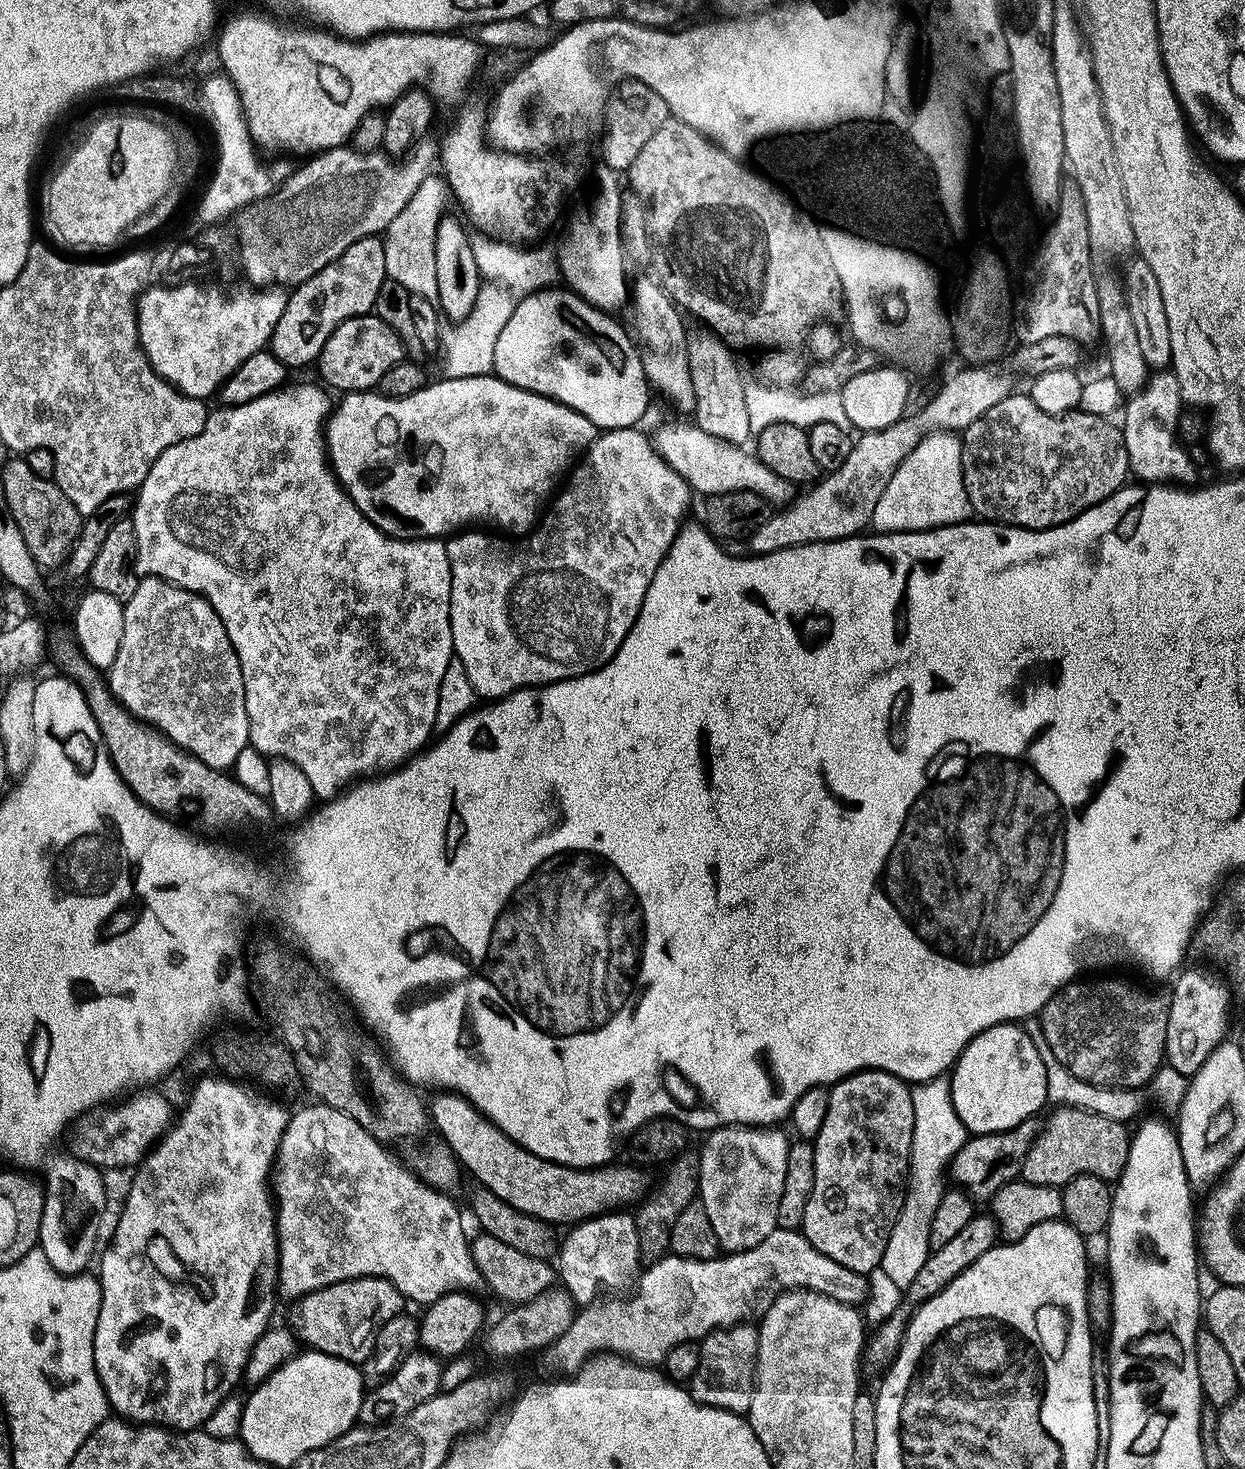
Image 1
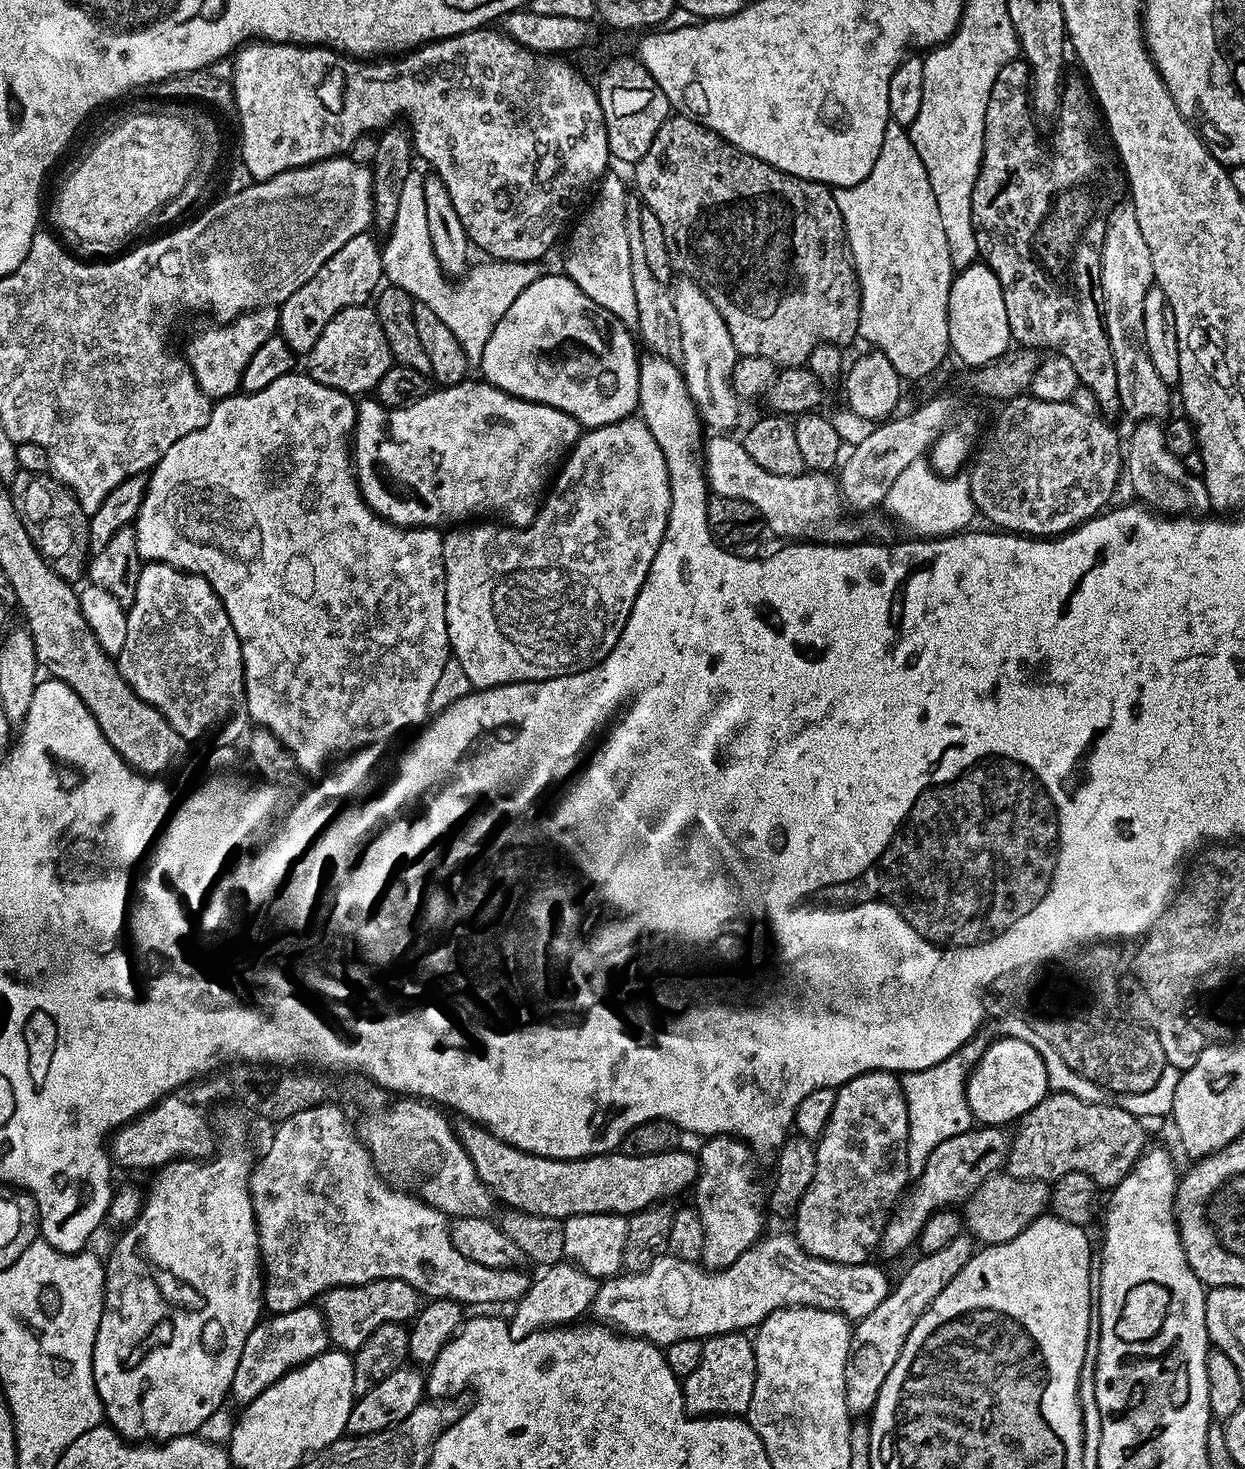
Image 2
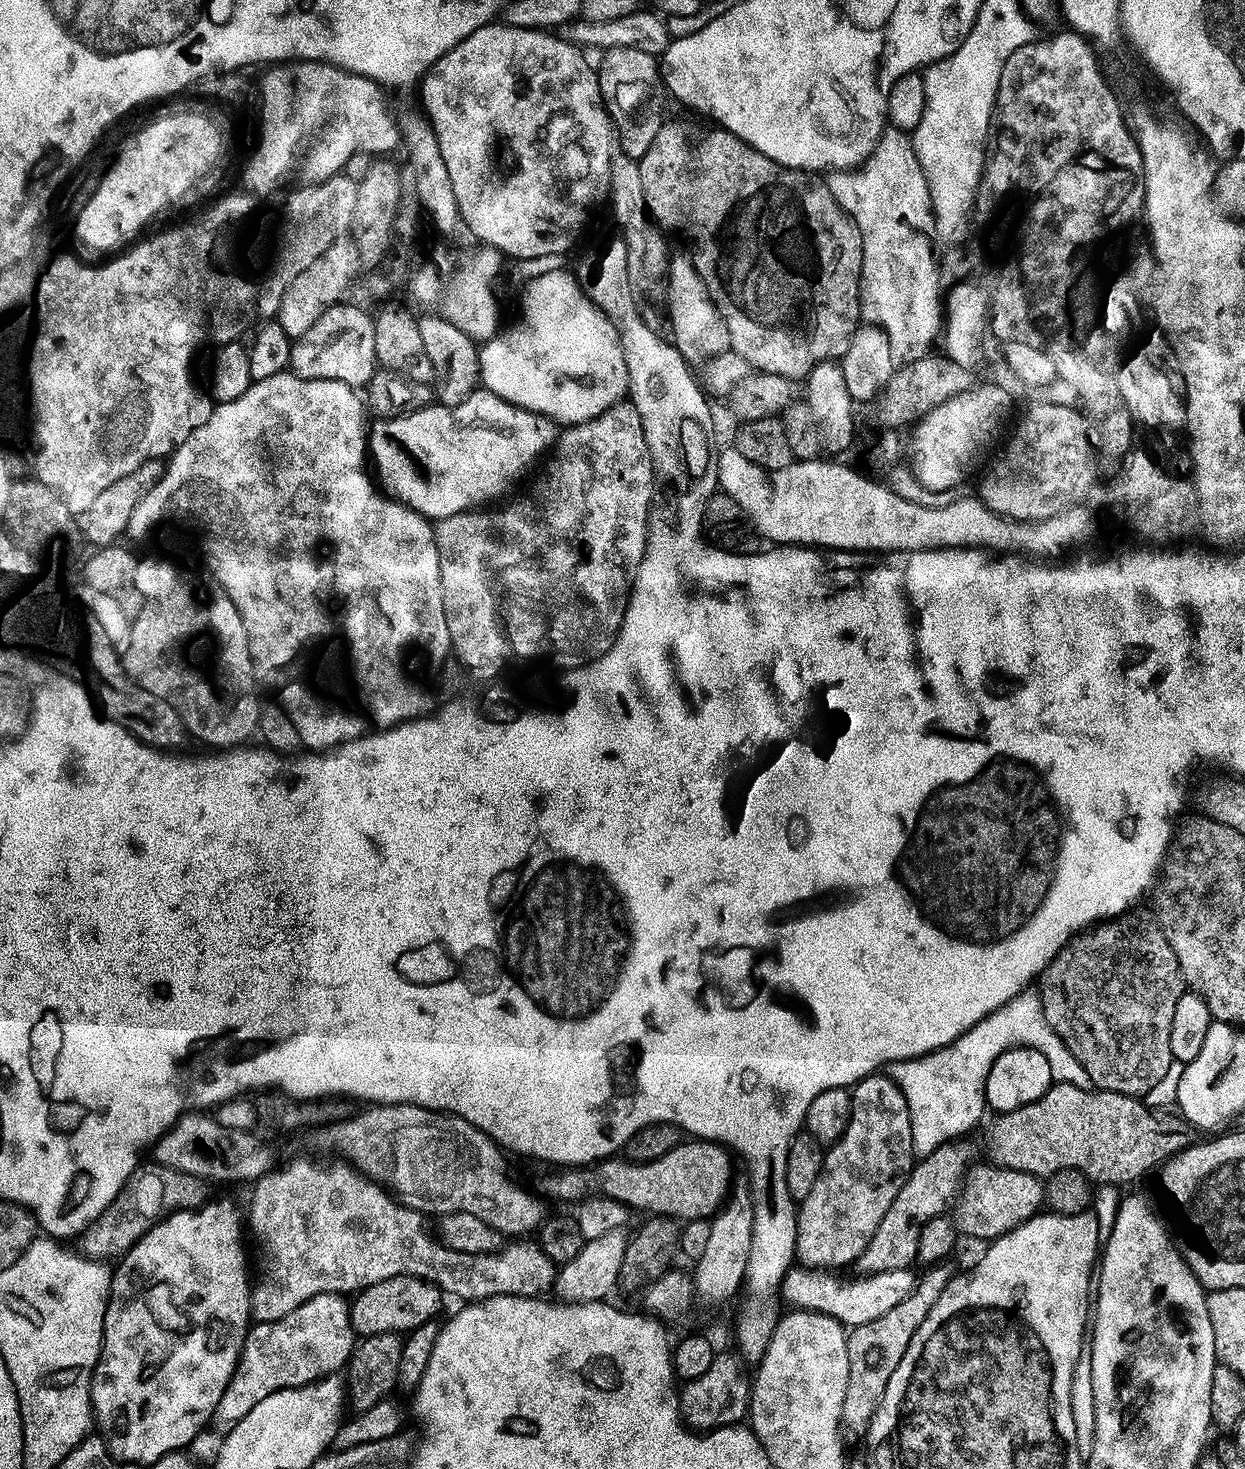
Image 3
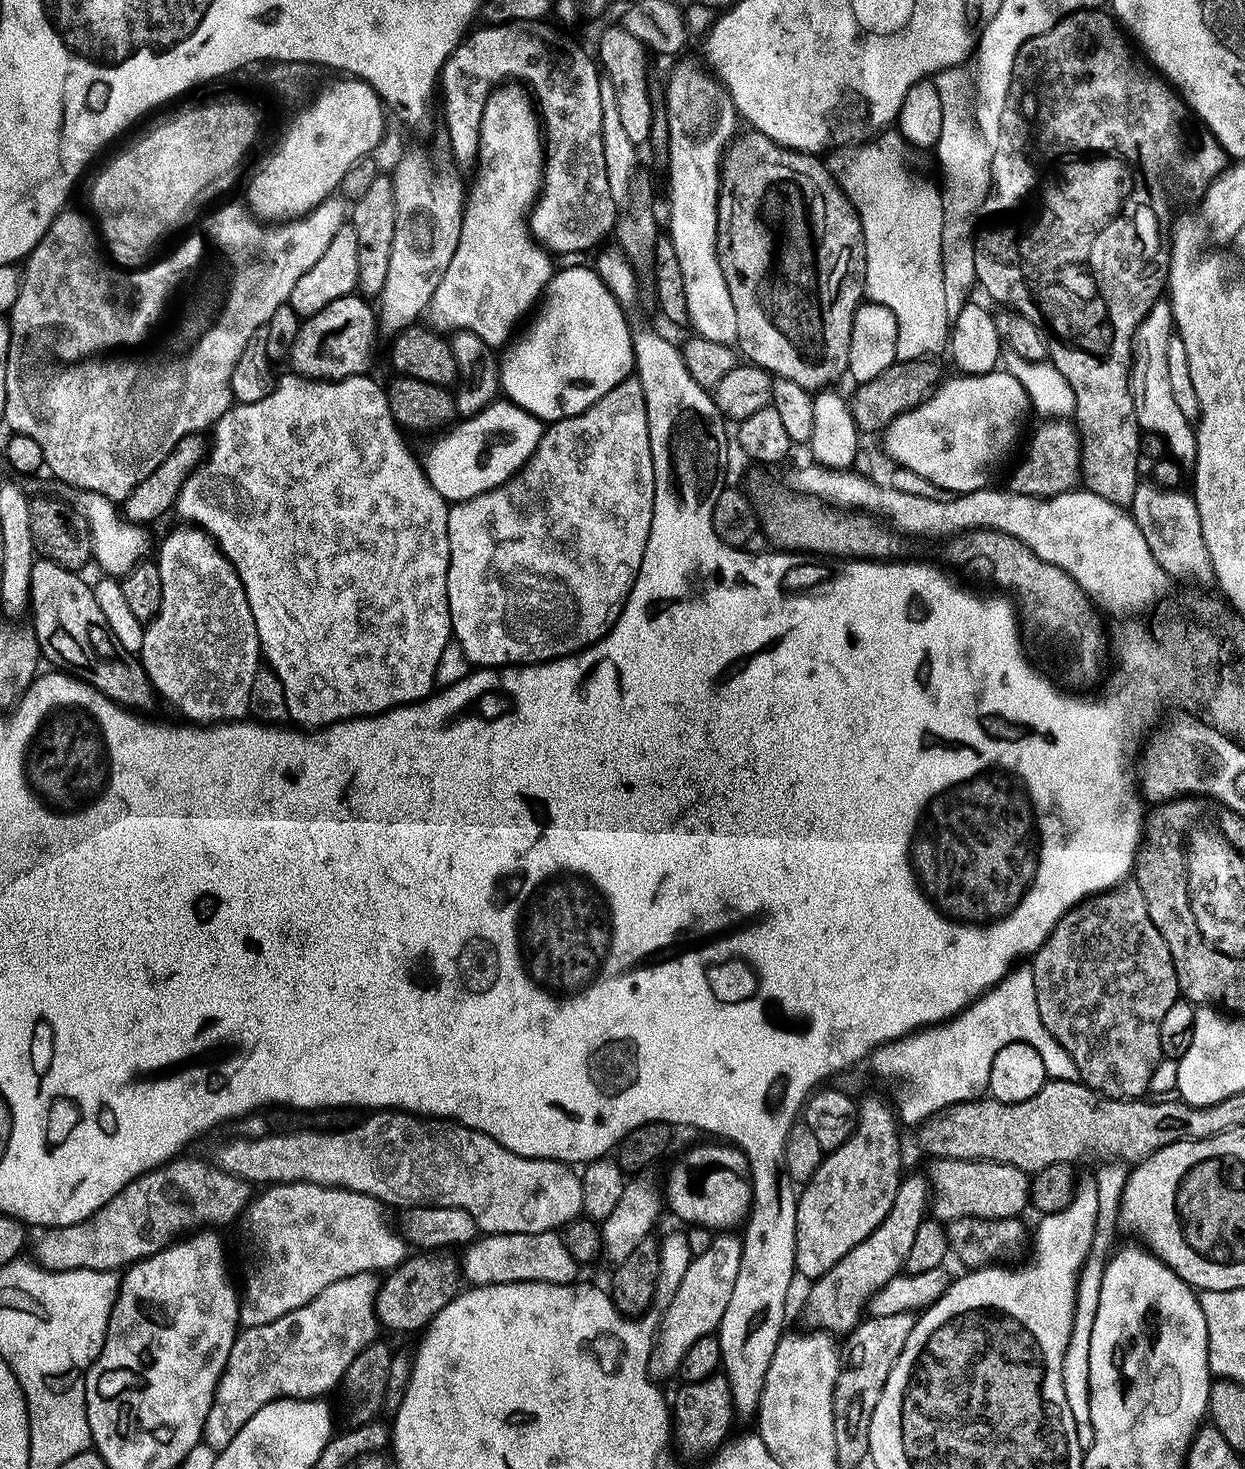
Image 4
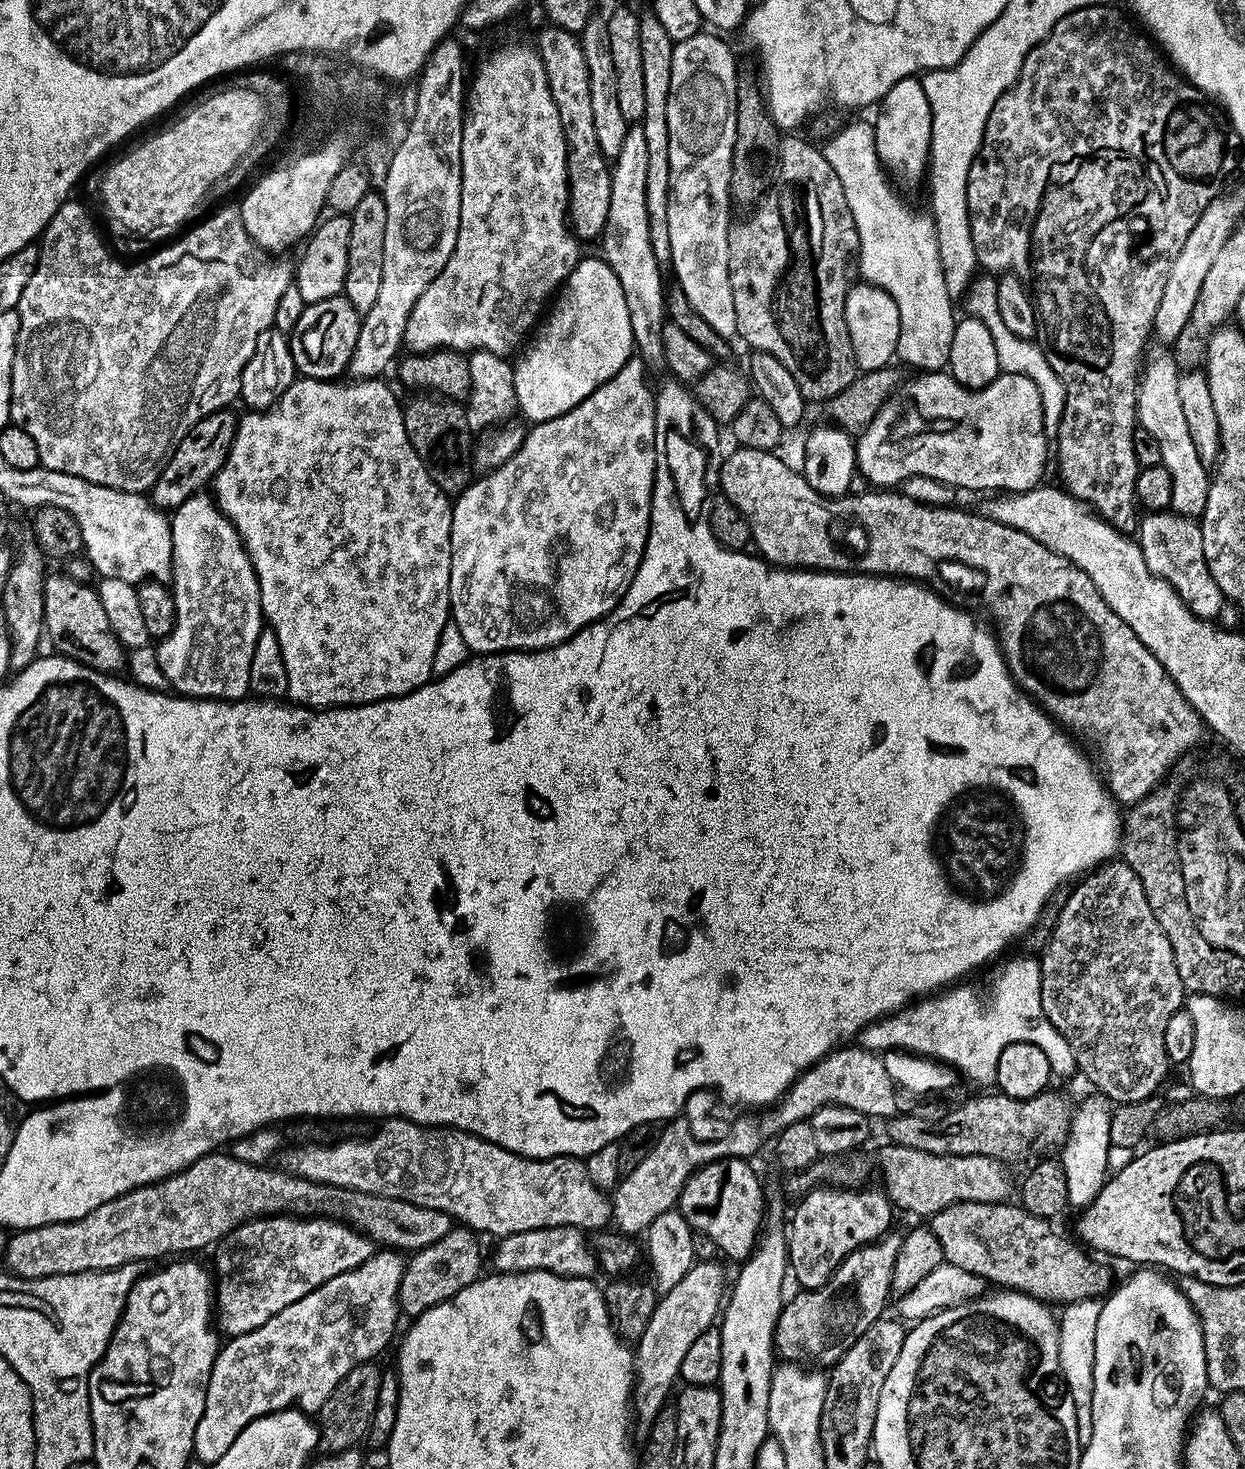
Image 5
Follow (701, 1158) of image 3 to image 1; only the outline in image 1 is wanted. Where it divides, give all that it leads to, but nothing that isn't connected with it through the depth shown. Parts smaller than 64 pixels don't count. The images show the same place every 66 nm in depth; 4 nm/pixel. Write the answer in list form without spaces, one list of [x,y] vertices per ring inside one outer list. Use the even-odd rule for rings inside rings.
[[[444,1090],[430,1100],[430,1120],[434,1128],[436,1124],[437,1130],[440,1131],[439,1139],[447,1144],[452,1155],[459,1160],[461,1169],[467,1175],[469,1172],[477,1180],[475,1183],[479,1187],[490,1190],[495,1196],[502,1198],[502,1202],[514,1206],[514,1210],[522,1210],[522,1214],[530,1214],[553,1226],[575,1226],[582,1220],[590,1220],[594,1216],[628,1206],[624,1204],[635,1205],[650,1188],[650,1180],[648,1184],[648,1176],[644,1173],[647,1171],[632,1162],[609,1162],[599,1168],[571,1168],[565,1164],[550,1162],[546,1158],[538,1158],[521,1144],[511,1140],[501,1128],[494,1126],[494,1122],[487,1120],[465,1096],[458,1096],[455,1092]]]

